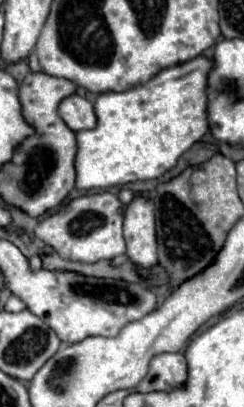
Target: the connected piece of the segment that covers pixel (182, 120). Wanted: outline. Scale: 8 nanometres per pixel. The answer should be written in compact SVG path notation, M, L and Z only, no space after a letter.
M198 56L180 66L166 68L150 78L146 84L130 88L126 92L104 92L94 102L98 126L94 130L82 130L76 134L76 188L114 188L136 180L154 180L176 166L178 158L192 148L206 132L206 70L210 70L210 58Z

